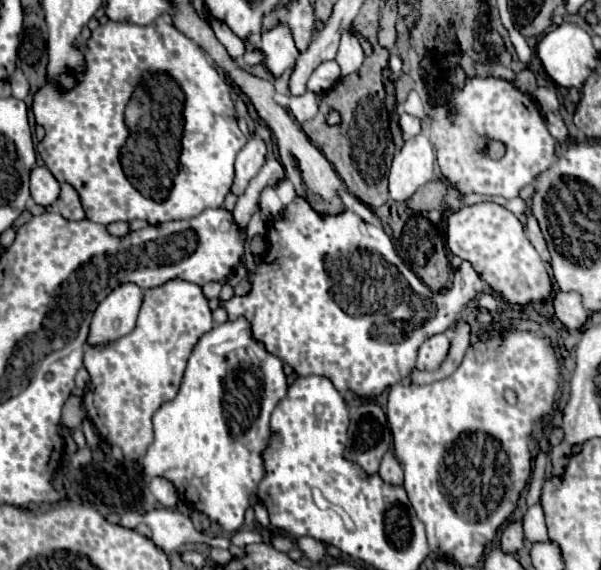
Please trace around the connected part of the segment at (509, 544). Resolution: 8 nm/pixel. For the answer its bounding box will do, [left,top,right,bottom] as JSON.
[501,521,523,553]

